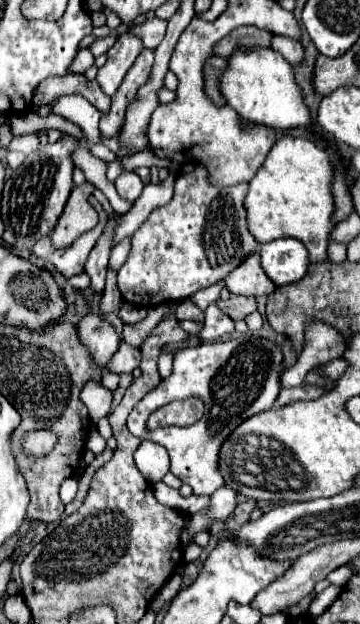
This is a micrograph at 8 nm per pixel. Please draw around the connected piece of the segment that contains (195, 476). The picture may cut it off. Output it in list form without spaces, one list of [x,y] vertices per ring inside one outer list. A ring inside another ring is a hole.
[[[255,335],[185,347],[175,353],[171,375],[163,379],[149,395],[145,395],[129,413],[127,429],[143,441],[147,439],[165,445],[171,457],[171,473],[187,483],[195,495],[213,495],[219,487],[223,487],[223,477],[217,469],[217,453],[221,443],[241,421],[273,407],[281,391],[281,367],[281,347],[271,339],[261,339]],[[189,395],[203,397],[207,407],[205,415],[195,425],[161,427],[153,431],[147,429],[147,419],[155,409]]]

